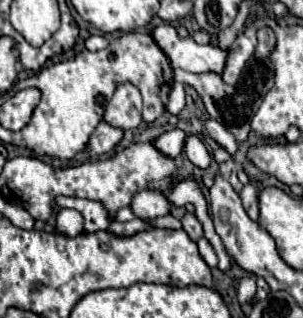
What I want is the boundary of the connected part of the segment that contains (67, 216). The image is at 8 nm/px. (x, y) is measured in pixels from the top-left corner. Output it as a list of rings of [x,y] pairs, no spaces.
[[[62,208],[56,214],[56,232],[64,236],[78,236],[84,232],[84,220],[78,210]]]

